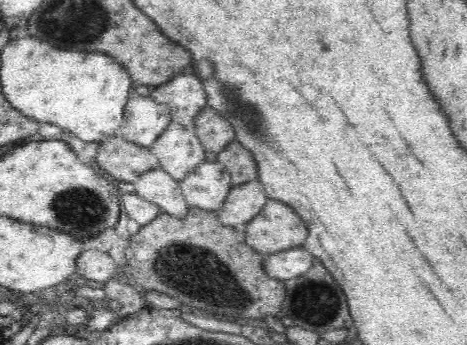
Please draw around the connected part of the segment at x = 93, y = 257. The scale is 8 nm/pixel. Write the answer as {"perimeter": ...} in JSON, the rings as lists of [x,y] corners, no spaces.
{"perimeter":[[[85,250],[78,256],[76,277],[105,284],[120,273],[119,268],[108,252]]]}

